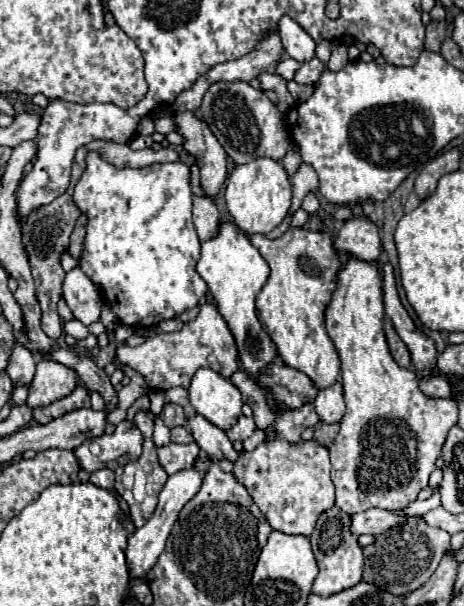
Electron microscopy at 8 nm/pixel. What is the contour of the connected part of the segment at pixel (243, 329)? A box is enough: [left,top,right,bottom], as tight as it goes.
[196,221,278,383]

